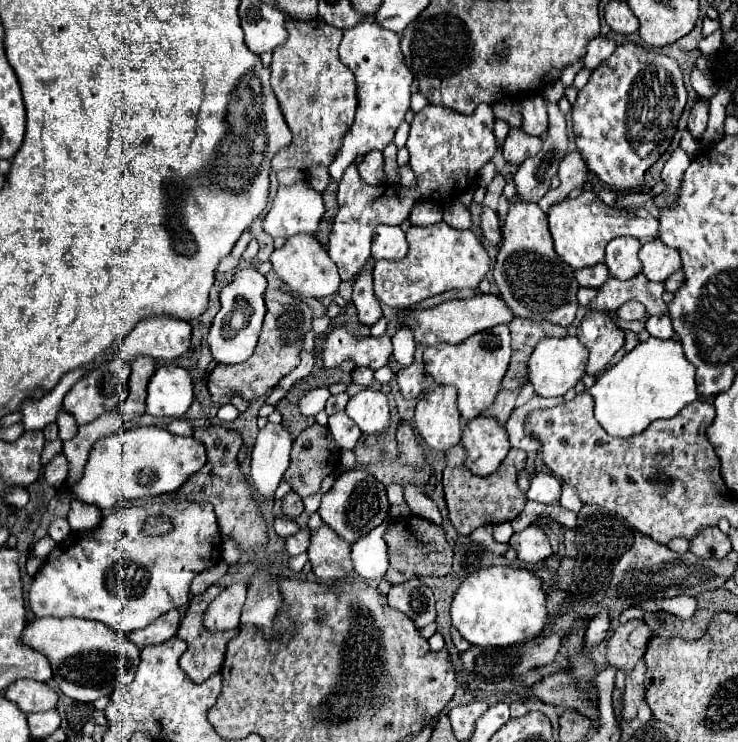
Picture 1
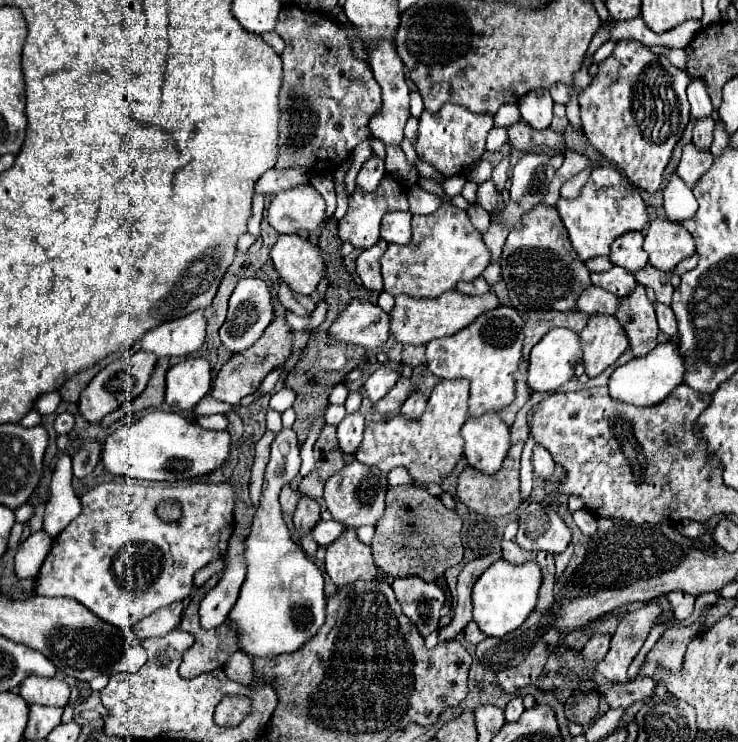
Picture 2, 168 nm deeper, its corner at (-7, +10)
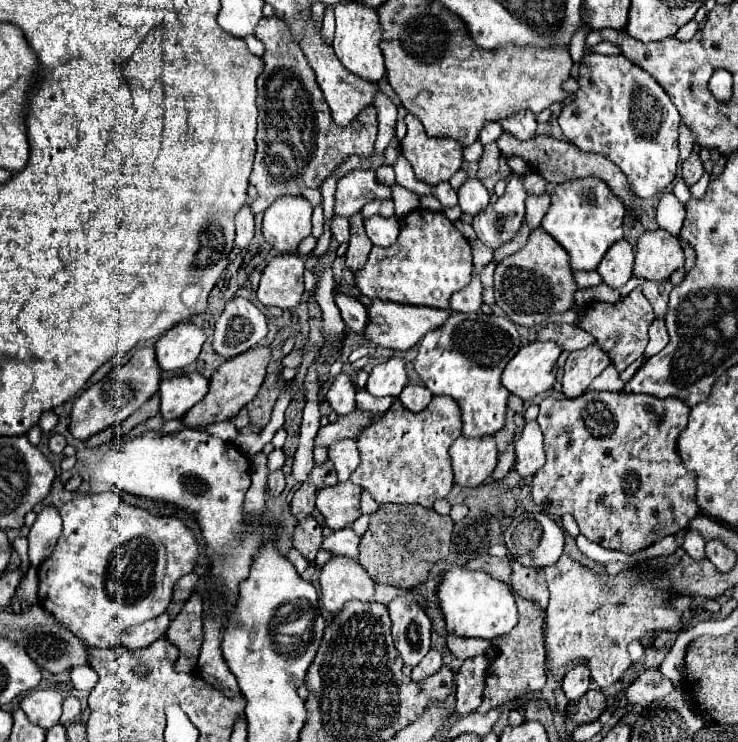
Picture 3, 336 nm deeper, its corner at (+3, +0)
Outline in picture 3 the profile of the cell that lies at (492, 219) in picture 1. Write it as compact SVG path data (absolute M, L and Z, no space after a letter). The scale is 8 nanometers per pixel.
M468 178L460 190L458 190L458 204L462 208L462 212L476 216L480 210L484 210L490 202L486 188L482 186L482 182L478 178Z

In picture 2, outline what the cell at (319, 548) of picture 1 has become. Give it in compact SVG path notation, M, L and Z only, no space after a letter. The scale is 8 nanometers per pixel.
M348 528L336 542L326 546L326 574L336 588L344 588L356 580L374 580L378 576L370 546L358 540L354 528Z

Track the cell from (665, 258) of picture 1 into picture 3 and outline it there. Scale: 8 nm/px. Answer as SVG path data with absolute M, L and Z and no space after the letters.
M646 230L636 244L634 274L644 280L664 282L678 268L684 268L684 250L676 236L664 230Z

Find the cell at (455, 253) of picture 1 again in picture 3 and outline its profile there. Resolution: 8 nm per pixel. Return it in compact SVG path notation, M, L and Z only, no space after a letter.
M418 208L410 214L406 214L400 220L400 236L394 246L382 248L374 246L364 270L360 270L354 280L360 292L368 298L380 298L386 302L398 302L398 304L418 304L418 306L432 306L432 308L450 308L448 300L454 292L468 286L472 278L472 254L468 240L454 228L454 224L442 214Z

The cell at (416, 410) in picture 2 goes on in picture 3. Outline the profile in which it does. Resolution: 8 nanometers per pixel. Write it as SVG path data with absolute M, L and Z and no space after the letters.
M408 384L402 394L398 396L398 400L402 402L402 406L410 412L422 412L430 400L432 400L432 394L424 388L424 386L418 386L418 384Z

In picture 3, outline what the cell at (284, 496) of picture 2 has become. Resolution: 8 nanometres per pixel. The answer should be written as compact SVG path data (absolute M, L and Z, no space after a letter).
M278 470L278 472L274 472L274 474L268 476L268 494L270 496L274 496L274 498L280 496L282 490L284 490L284 486L286 486L286 480L284 480L282 470Z

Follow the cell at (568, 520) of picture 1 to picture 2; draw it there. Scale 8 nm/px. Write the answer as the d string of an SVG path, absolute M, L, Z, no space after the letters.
M582 508L582 510L574 512L572 516L574 516L574 522L576 522L576 526L578 526L578 528L580 528L580 530L582 530L586 536L594 536L594 534L598 532L596 518L592 516L592 512L590 512L590 510Z

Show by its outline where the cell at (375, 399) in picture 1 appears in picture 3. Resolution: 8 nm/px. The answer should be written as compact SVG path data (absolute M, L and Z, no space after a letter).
M390 358L388 362L378 364L370 372L366 390L376 398L384 398L384 396L398 396L404 386L406 386L404 360L402 358Z

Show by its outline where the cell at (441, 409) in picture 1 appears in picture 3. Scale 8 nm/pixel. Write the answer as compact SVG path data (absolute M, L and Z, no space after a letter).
M434 396L426 410L418 414L402 408L400 400L396 400L386 414L358 436L360 466L352 472L350 480L368 490L378 504L396 502L432 508L432 504L446 498L452 488L448 448L462 434L460 426L460 410L454 398Z

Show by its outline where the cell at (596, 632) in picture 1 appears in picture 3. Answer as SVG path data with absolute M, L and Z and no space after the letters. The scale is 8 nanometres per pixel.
M576 664L572 670L566 672L564 680L562 680L562 690L566 692L568 700L578 700L588 692L588 684L590 684L590 668L588 664Z

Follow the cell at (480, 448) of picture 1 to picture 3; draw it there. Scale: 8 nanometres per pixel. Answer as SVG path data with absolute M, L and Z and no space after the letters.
M494 436L482 438L456 438L450 446L454 482L462 486L482 484L496 468L498 448Z

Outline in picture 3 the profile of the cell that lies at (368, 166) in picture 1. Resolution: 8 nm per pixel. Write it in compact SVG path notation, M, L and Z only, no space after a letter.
M352 170L338 182L334 214L354 216L376 198L390 198L390 186L380 184L374 170Z

